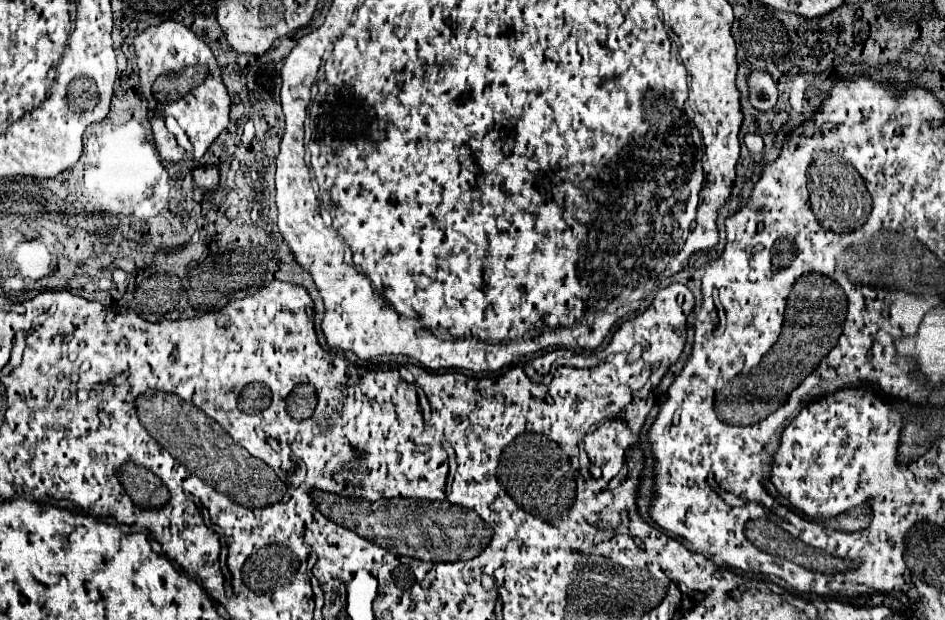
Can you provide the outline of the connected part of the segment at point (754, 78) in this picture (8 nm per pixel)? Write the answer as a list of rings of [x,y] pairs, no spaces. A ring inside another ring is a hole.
[[[755,71],[749,77],[749,99],[751,105],[759,111],[769,111],[777,103],[777,87],[775,81],[771,81],[769,75]]]

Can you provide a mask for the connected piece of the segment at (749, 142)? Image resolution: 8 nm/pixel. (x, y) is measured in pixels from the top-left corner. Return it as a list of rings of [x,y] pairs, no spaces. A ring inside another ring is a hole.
[[[747,133],[745,135],[745,145],[747,145],[747,149],[749,149],[749,153],[757,153],[757,155],[761,155],[763,153],[763,139],[759,137],[759,135],[755,135],[755,133]]]

